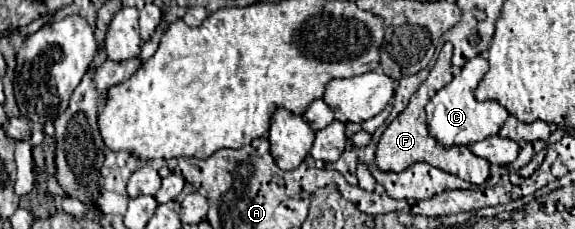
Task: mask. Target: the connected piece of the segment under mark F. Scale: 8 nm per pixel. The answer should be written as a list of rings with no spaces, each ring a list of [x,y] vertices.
[[[446,42],[438,54],[438,60],[434,64],[434,68],[430,70],[430,76],[426,78],[426,82],[416,90],[416,94],[410,98],[410,104],[404,108],[404,112],[398,114],[398,118],[384,130],[380,142],[378,142],[378,150],[376,150],[376,166],[384,172],[402,172],[408,166],[416,164],[416,162],[428,162],[434,168],[440,168],[444,172],[456,174],[458,178],[472,182],[472,184],[482,184],[486,182],[488,174],[490,174],[490,164],[484,158],[478,158],[470,152],[468,146],[458,146],[458,148],[444,148],[442,144],[438,144],[430,134],[428,134],[428,126],[426,126],[426,112],[424,106],[428,104],[428,100],[440,90],[444,88],[450,80],[452,80],[452,44]]]

